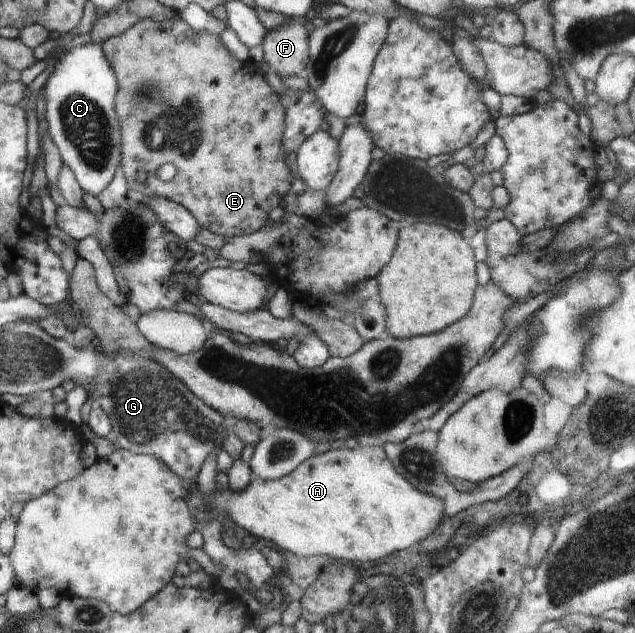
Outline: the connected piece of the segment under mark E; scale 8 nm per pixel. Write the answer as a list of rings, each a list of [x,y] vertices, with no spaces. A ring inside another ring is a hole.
[[[180,17],[162,22],[151,18],[140,19],[122,34],[107,38],[103,42],[103,51],[117,78],[115,111],[121,124],[121,163],[130,194],[137,197],[164,197],[177,202],[196,217],[202,229],[208,229],[212,234],[225,238],[255,233],[268,223],[270,211],[275,206],[281,206],[282,197],[292,190],[295,177],[286,165],[286,154],[281,143],[285,131],[285,108],[279,101],[278,94],[266,82],[263,70],[255,62],[241,61],[230,54],[219,35],[196,32]],[[164,164],[172,164],[176,168],[176,174],[169,182],[156,176],[156,170]]]

